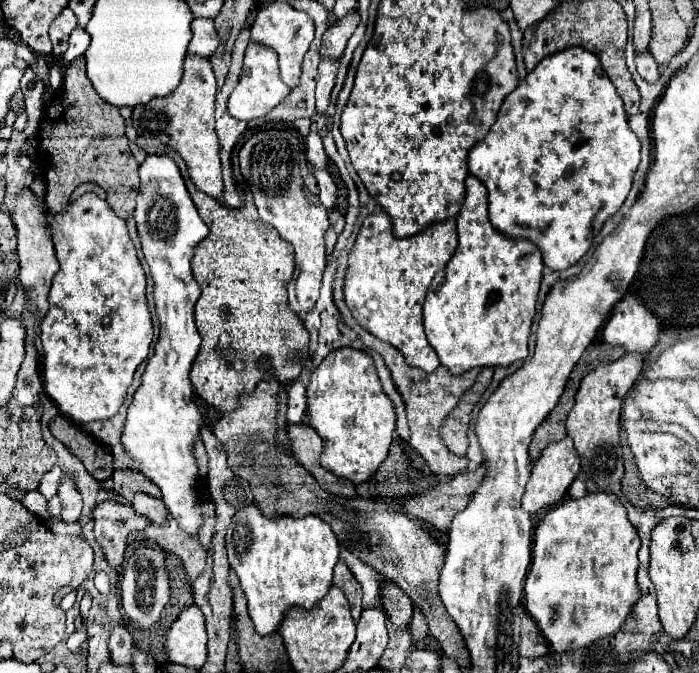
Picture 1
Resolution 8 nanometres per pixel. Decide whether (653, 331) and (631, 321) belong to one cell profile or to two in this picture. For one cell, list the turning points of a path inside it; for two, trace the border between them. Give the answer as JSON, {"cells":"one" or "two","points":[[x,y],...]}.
{"cells":"one","points":[[642,329]]}

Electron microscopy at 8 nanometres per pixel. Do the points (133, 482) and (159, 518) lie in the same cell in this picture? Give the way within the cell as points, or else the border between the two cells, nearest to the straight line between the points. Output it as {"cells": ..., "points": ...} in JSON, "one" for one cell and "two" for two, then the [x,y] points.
{"cells":"two","points":[[130,503],[133,501],[135,494],[138,494],[139,492],[145,493],[146,495],[155,498],[162,498]]}

